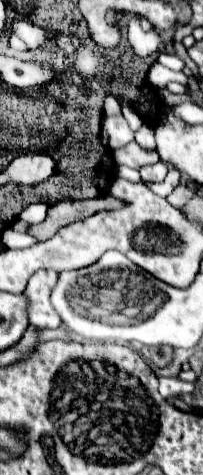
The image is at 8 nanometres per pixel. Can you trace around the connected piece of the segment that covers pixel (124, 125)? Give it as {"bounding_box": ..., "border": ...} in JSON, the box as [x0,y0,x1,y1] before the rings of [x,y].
{"bounding_box":[102,109,134,151],"border":[[[121,109],[120,113],[116,113],[116,115],[104,115],[102,130],[108,133],[108,149],[112,149],[112,151],[134,141],[134,131],[130,129]]]}

